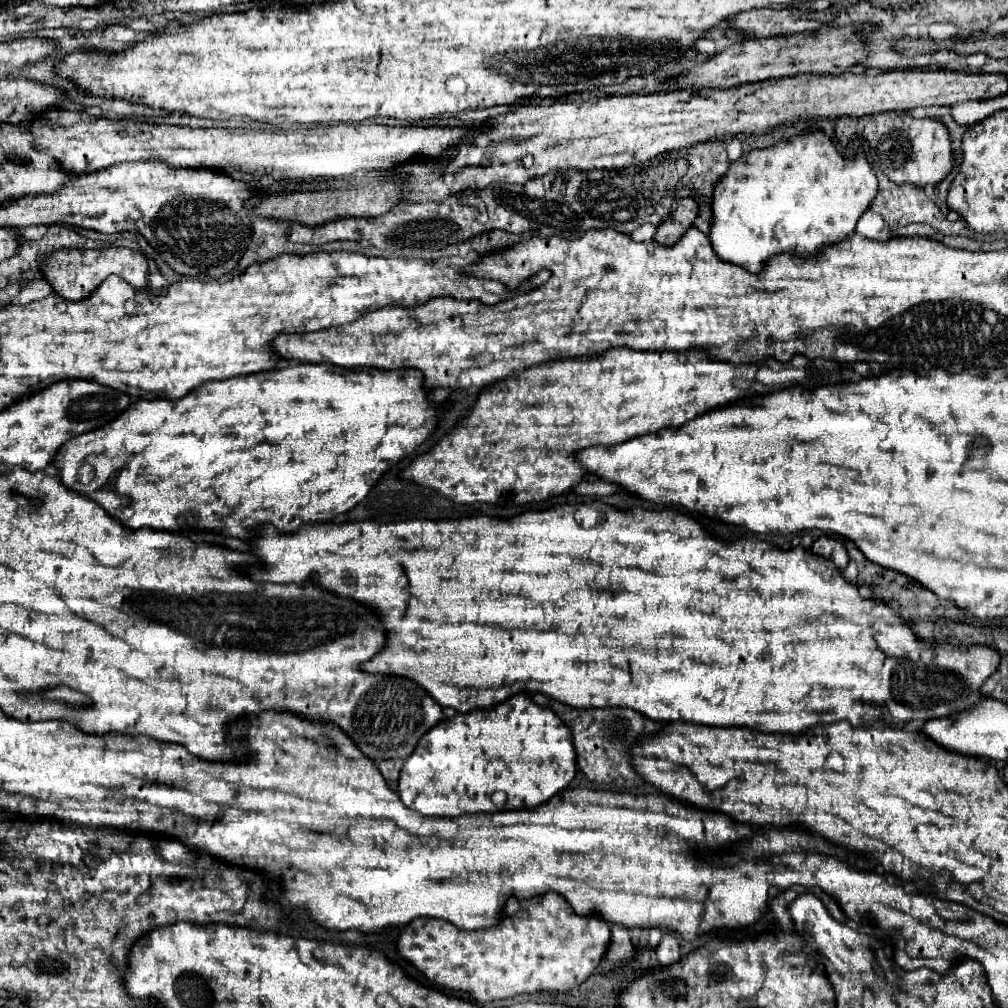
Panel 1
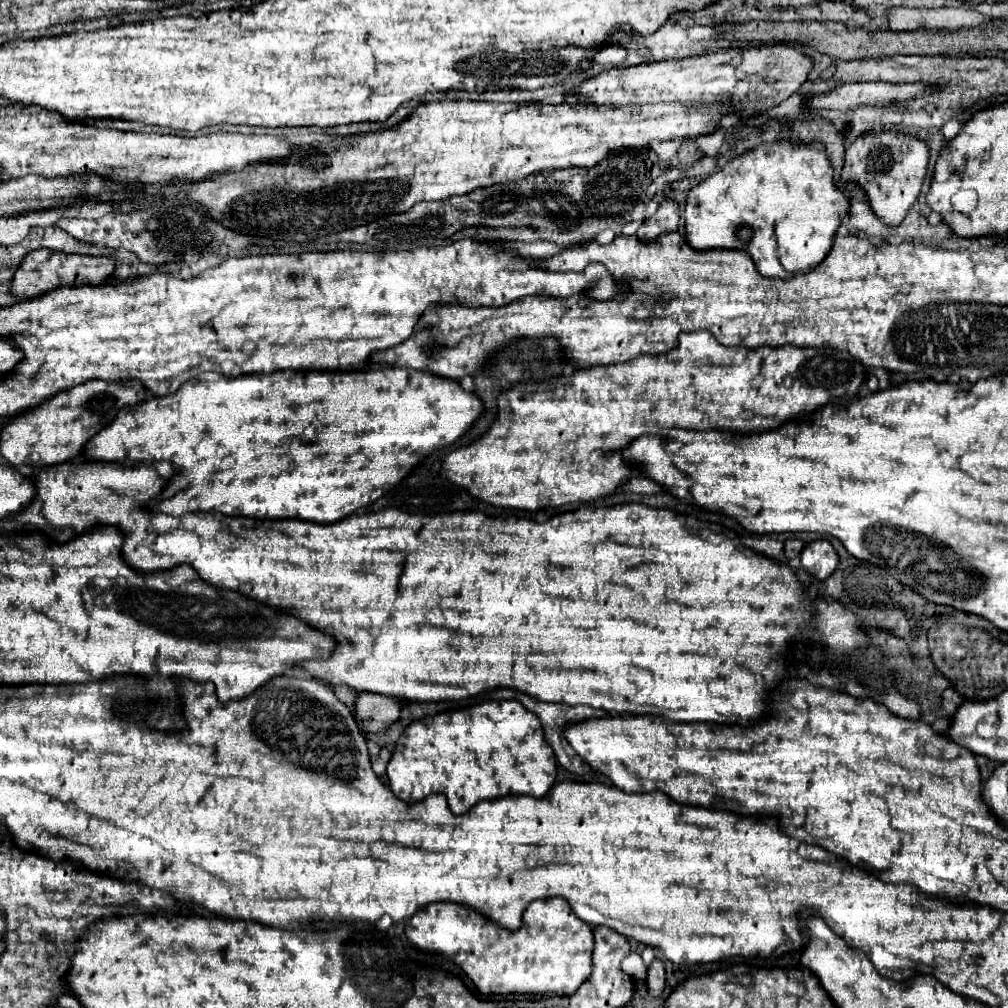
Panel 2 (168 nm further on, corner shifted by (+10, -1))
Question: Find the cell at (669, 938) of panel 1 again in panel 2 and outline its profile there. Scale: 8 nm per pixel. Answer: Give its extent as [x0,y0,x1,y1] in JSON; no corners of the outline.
[646,958,666,996]

